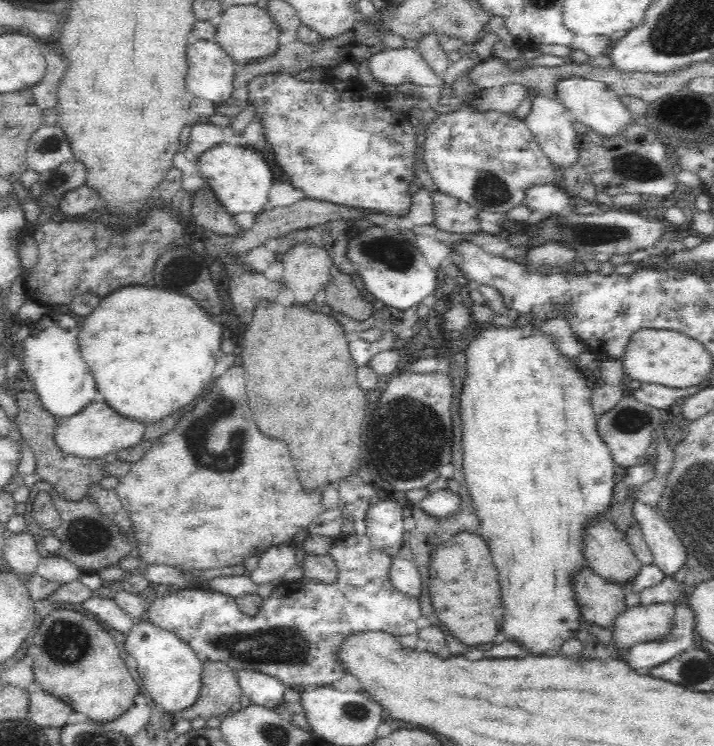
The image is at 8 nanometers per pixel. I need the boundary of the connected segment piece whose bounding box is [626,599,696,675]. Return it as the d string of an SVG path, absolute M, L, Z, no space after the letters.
M686 600L676 605L676 615L672 632L660 640L639 642L629 646L626 662L636 672L648 675L648 670L660 666L681 652L696 646L694 629L696 616Z

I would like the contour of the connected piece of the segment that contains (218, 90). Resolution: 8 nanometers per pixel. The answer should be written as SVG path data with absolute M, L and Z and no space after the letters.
M214 39L190 41L186 46L186 59L189 60L185 74L188 96L205 98L215 105L226 103L233 96L235 62Z

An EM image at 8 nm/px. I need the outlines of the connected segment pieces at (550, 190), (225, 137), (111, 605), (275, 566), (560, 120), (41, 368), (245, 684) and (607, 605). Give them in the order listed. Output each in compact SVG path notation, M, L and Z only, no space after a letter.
M534 184L526 190L525 205L530 210L542 212L544 216L560 215L570 205L568 194L553 184Z
M195 124L191 126L189 139L187 140L186 153L193 160L196 160L202 152L214 148L217 144L225 142L235 144L235 139L239 133L231 130L230 127L221 128L212 124Z
M95 594L92 598L84 600L82 604L78 605L78 608L80 611L86 611L87 614L92 613L92 615L98 616L100 620L115 626L118 632L125 635L136 623L128 613L115 604L114 599L108 599L106 595L96 596Z
M287 541L267 548L259 554L258 567L250 572L256 584L266 584L282 579L284 574L296 564L295 543Z
M532 95L531 110L524 120L553 165L570 168L572 164L578 162L574 118L556 97Z
M50 310L39 321L28 325L31 328L31 332L23 340L24 366L21 370L26 371L29 381L36 387L34 392L40 396L44 409L56 416L74 416L74 414L99 398L94 375L90 373L79 348L78 336L80 328L78 322L74 320L74 314L71 312L62 314L57 310Z
M240 669L237 673L241 694L248 696L252 704L277 711L282 709L287 685L274 676L255 671L254 669Z
M589 567L573 576L573 585L582 618L589 624L608 628L622 612L629 610L622 586L603 579Z

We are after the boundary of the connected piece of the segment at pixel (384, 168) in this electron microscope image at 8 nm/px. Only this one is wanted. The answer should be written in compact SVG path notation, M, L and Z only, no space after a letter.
M268 73L255 76L248 84L247 103L254 105L254 116L262 121L264 133L268 146L274 152L274 159L280 166L282 172L288 176L288 182L294 188L302 190L308 199L323 200L326 202L350 207L367 209L369 212L378 214L388 214L388 216L405 216L410 212L413 206L413 194L408 191L408 186L412 184L415 178L414 169L416 165L416 133L411 123L408 122L408 116L404 111L398 111L398 116L386 108L384 102L380 100L370 100L370 98L356 98L354 94L338 92L334 84L323 81L303 80L299 75L290 73Z

